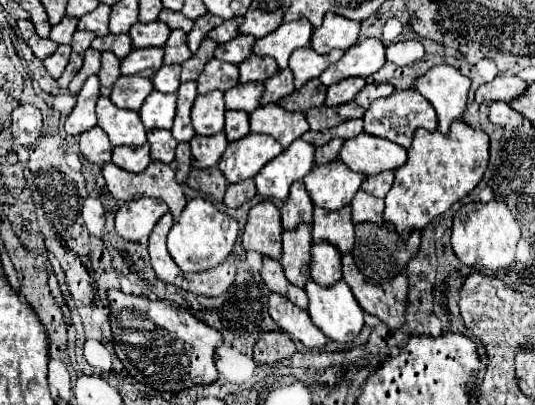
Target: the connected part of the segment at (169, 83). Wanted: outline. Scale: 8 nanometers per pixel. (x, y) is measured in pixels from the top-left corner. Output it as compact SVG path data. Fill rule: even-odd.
M163 65L155 75L153 75L153 85L161 93L177 93L181 81L179 81L181 65Z

